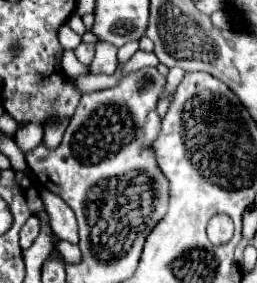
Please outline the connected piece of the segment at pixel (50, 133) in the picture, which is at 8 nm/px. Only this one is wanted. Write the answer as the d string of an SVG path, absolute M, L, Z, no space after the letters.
M68 121L60 123L60 127L44 127L44 145L46 145L48 149L56 149L56 147L60 145L66 125L68 125Z

